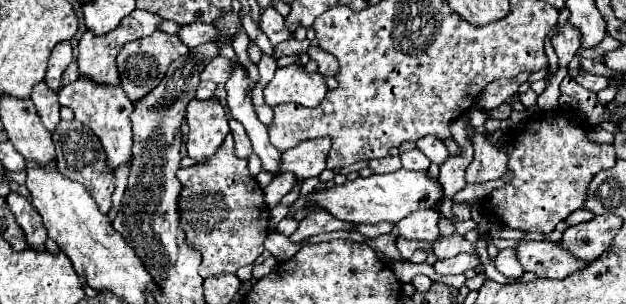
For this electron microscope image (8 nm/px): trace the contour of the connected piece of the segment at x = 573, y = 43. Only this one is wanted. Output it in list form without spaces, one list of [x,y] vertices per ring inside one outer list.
[[[567,22],[567,24],[563,26],[563,30],[561,30],[561,34],[557,34],[557,36],[553,38],[553,48],[555,48],[557,56],[559,56],[557,66],[559,66],[559,68],[567,68],[569,62],[573,60],[573,56],[577,54],[579,46],[581,46],[581,42],[579,42],[577,30],[573,30],[573,26],[569,26],[569,22]]]

